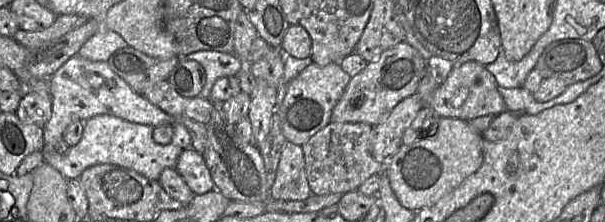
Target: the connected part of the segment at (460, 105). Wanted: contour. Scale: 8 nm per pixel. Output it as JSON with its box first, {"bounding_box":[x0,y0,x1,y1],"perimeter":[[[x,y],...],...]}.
{"bounding_box":[429,61,506,121],"perimeter":[[[475,61],[454,64],[446,81],[434,91],[429,106],[440,117],[470,121],[486,115],[499,115],[506,112],[506,104],[498,92],[495,77],[484,65]]]}

